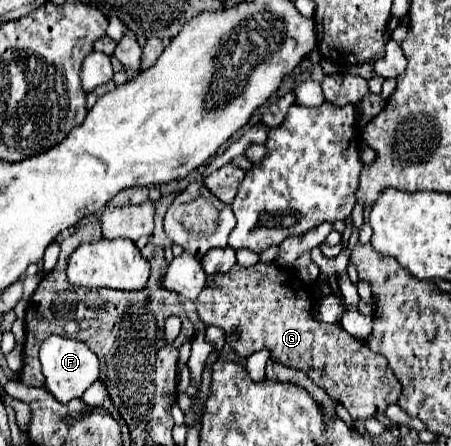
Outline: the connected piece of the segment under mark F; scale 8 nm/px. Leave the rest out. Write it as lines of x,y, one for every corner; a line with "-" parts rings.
52,335
42,343
40,363
44,375
44,389
50,391
60,403
68,403
74,397
82,397
82,393
98,379
100,373
98,357
82,341
74,341
60,335

